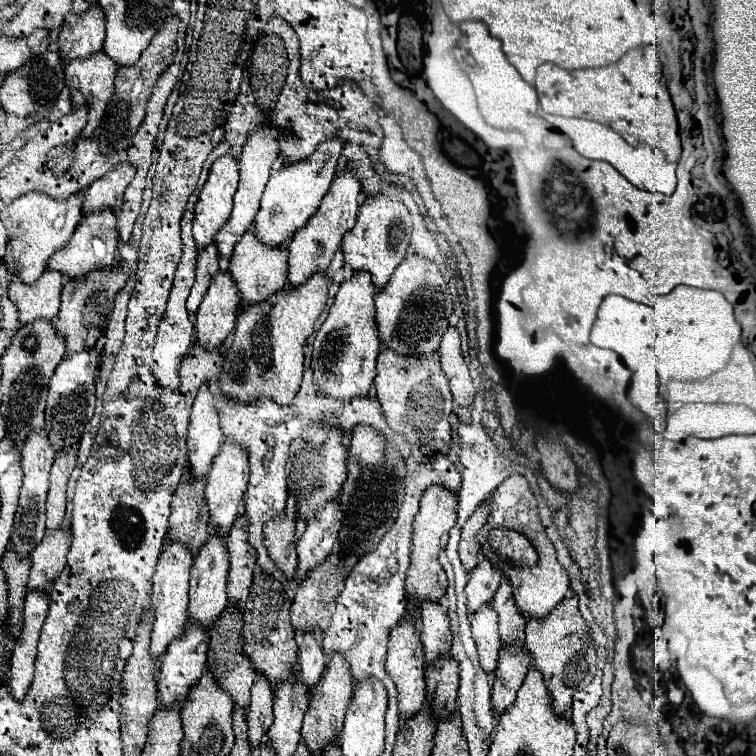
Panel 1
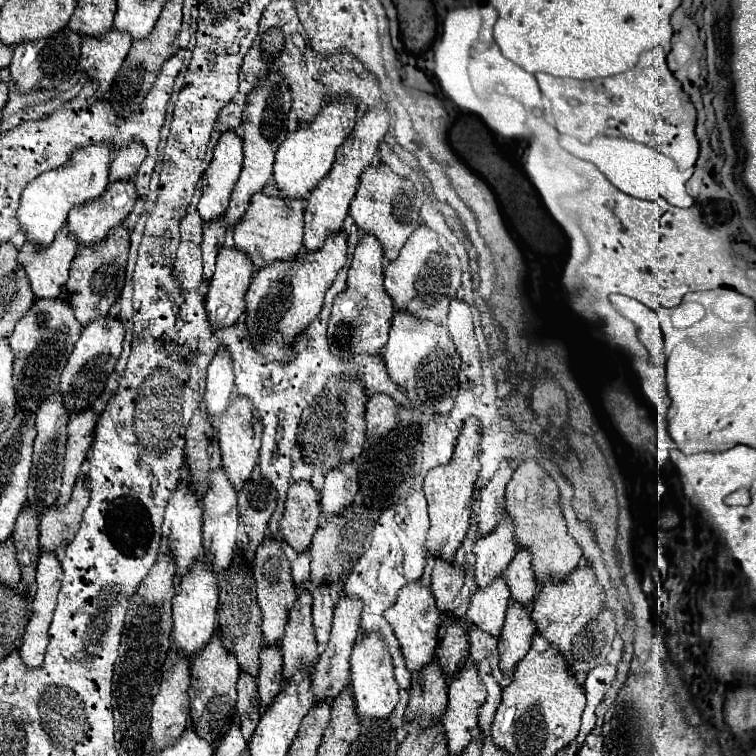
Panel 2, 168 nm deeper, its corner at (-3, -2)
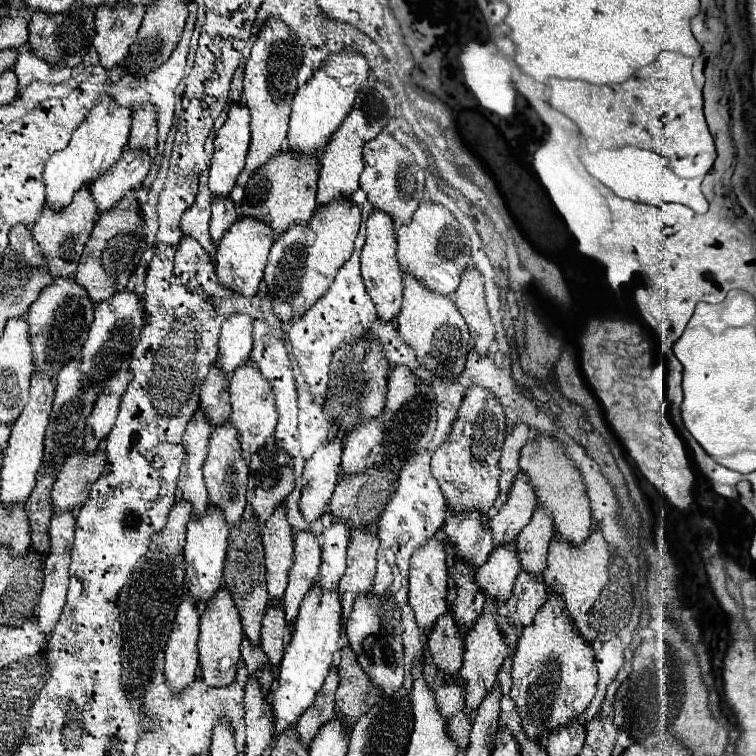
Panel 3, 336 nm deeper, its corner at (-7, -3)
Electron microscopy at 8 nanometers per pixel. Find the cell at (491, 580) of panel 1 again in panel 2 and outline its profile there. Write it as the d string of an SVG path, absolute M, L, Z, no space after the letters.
M505 518L497 528L483 536L477 538L473 552L477 556L475 562L475 584L477 588L491 586L493 580L503 576L505 568L517 554L517 544L513 542L513 524L509 518Z

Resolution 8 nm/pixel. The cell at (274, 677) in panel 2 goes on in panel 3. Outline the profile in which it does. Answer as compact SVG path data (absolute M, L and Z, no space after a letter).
M271 603L265 611L263 617L263 629L261 629L261 647L265 651L265 655L269 657L271 665L277 669L281 659L283 659L283 651L291 641L291 625L285 619L285 609L283 603Z

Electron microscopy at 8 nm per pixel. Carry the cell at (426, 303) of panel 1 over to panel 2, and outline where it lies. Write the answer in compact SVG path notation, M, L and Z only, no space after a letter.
M427 226L417 228L399 252L395 262L385 266L385 290L393 300L395 310L409 310L415 318L443 322L449 302L461 288L461 268L453 246Z

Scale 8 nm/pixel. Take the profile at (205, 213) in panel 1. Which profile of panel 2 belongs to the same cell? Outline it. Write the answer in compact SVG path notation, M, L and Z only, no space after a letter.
M225 132L215 146L213 160L205 170L203 182L203 196L199 200L199 214L203 222L221 220L225 210L229 208L229 198L233 186L237 184L239 172L243 164L243 144L235 132Z

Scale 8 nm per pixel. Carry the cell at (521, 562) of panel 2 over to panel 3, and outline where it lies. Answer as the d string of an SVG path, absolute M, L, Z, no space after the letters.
M537 507L533 511L531 521L523 527L521 535L517 535L517 555L525 571L529 573L545 571L551 537L553 537L553 517L543 507Z

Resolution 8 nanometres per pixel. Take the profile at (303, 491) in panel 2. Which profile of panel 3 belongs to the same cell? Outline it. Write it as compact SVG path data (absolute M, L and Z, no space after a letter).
M333 439L323 443L309 461L305 461L303 473L303 487L301 487L301 513L307 521L317 519L323 515L327 503L331 501L339 471L341 471L341 455L343 443L341 439Z

